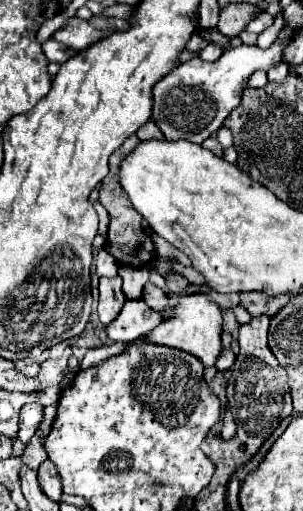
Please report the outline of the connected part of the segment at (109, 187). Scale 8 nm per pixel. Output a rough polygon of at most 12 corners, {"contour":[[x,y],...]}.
{"contour":[[138,136],[112,156],[100,202],[110,214],[106,250],[120,262],[142,266],[154,244],[142,216],[118,184],[118,168]]}

